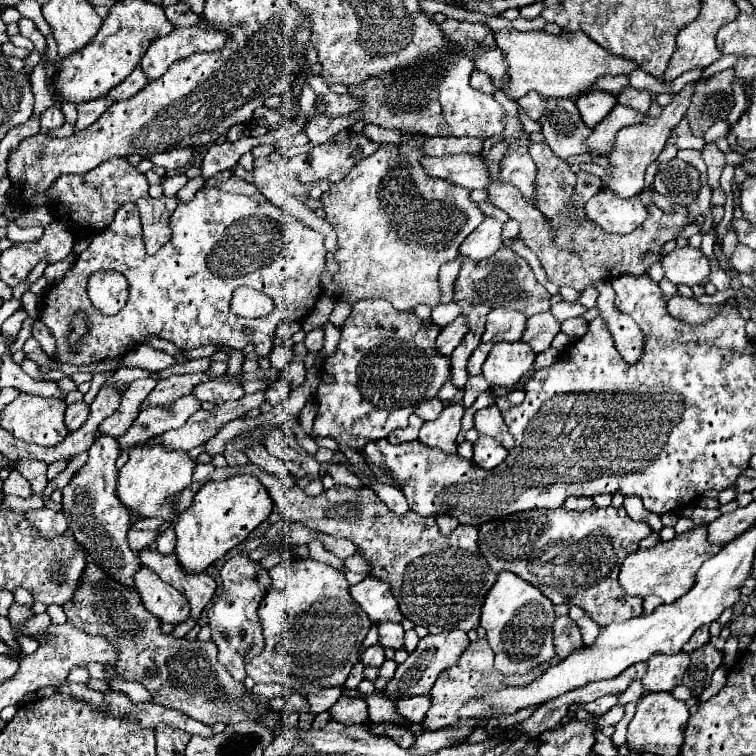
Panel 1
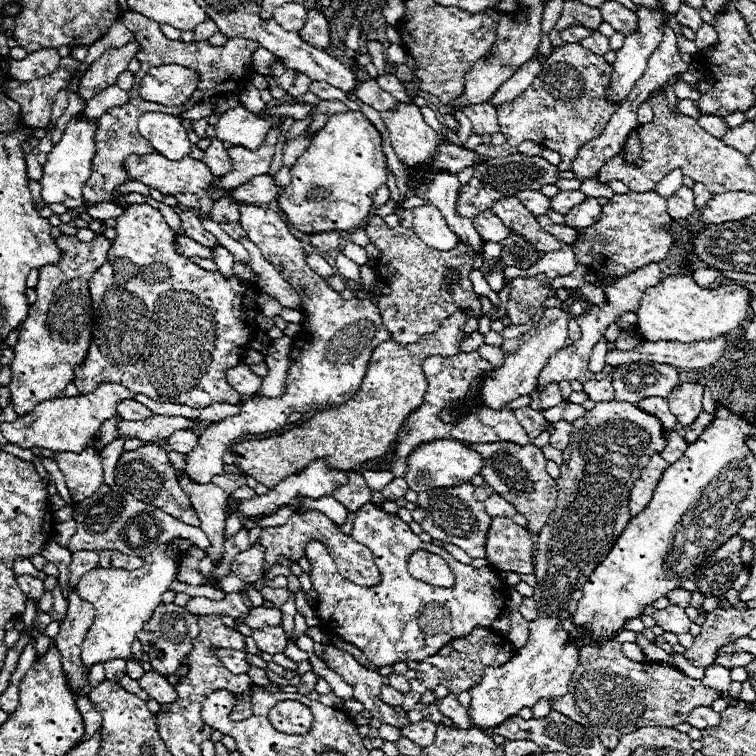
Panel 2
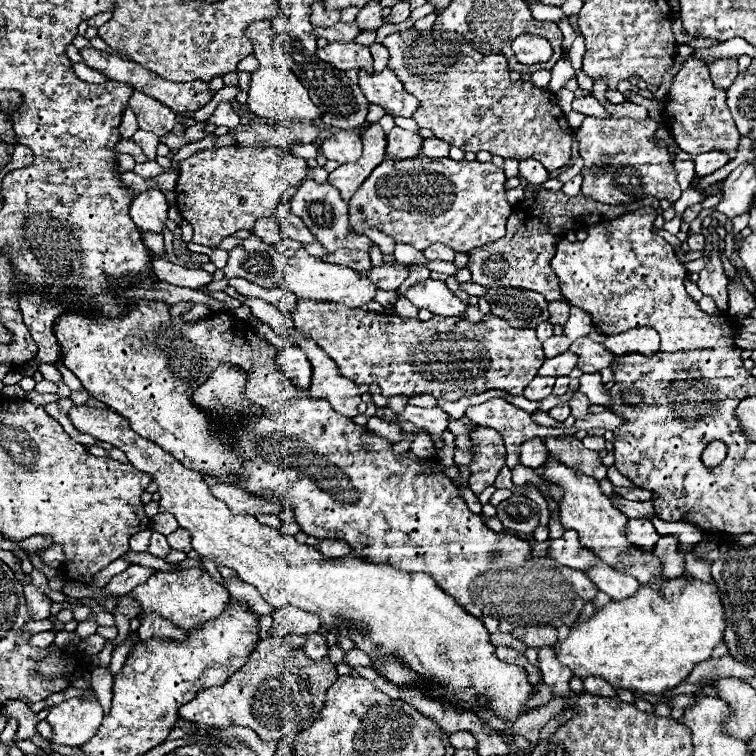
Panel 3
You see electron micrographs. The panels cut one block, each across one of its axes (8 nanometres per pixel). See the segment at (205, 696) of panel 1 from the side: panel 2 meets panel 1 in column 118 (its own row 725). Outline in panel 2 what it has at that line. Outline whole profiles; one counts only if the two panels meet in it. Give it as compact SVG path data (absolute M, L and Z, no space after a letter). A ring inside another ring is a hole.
M610 640L604 644L580 648L580 666L572 676L570 692L562 698L552 700L552 708L568 716L570 720L576 720L578 724L592 728L592 732L600 736L606 748L616 748L620 736L648 724L674 728L686 722L692 708L710 706L716 698L720 698L720 694L712 688L706 688L702 680L692 680L680 670L662 666L658 662L632 662L622 654L622 644Z

